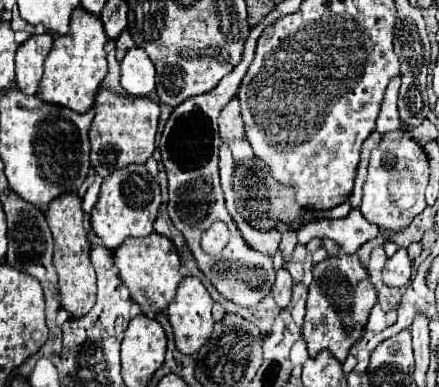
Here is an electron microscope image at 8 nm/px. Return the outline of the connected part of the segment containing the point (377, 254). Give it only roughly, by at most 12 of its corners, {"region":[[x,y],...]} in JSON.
{"region":[[382,247],[370,253],[368,271],[380,271],[386,263]]}

